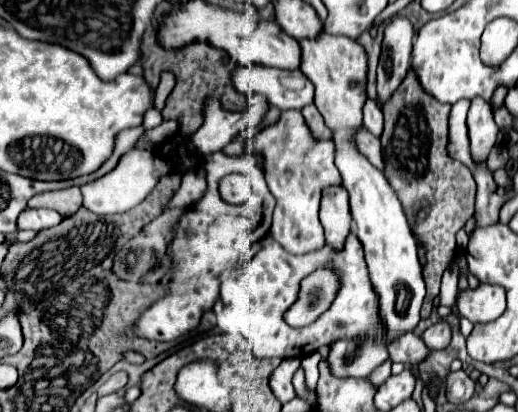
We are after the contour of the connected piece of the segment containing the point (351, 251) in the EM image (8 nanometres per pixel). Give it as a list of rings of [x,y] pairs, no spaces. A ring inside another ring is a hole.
[[[349,232],[345,238],[343,250],[329,248],[327,244],[319,250],[313,250],[303,256],[295,256],[283,250],[279,242],[267,234],[261,240],[261,250],[245,268],[245,274],[251,282],[251,300],[253,310],[249,314],[249,344],[255,358],[301,358],[315,352],[319,346],[329,346],[335,340],[351,340],[351,338],[379,338],[385,334],[385,324],[379,316],[379,296],[369,280],[369,270],[365,262],[365,254],[361,242],[355,232]],[[317,268],[337,270],[341,276],[341,288],[327,312],[323,312],[313,324],[303,328],[293,328],[285,322],[283,314],[299,294],[301,280],[315,272]]]

